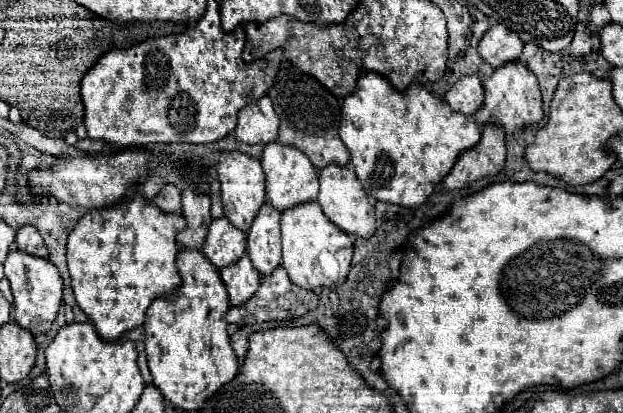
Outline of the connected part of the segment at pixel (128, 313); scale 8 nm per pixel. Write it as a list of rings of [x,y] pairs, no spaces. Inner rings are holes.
[[[140,185],[136,187],[132,199],[122,199],[116,207],[90,209],[88,215],[76,223],[68,237],[68,269],[72,277],[72,289],[76,303],[94,321],[94,327],[102,339],[114,341],[122,333],[142,325],[150,301],[180,285],[182,279],[174,261],[178,253],[176,233],[180,229],[184,229],[184,217],[178,213],[166,213],[154,201],[148,201],[142,195]]]

